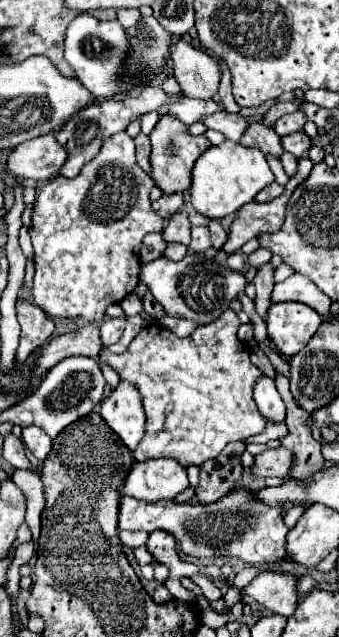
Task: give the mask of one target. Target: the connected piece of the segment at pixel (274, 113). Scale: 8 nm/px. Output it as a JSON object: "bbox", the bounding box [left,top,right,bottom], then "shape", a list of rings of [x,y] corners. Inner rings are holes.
{"bbox":[262,99,300,127],"shape":[[[296,99],[296,101],[292,101],[292,103],[276,103],[264,117],[262,117],[262,125],[266,125],[266,127],[272,127],[282,115],[288,115],[288,113],[294,113],[294,111],[298,111],[298,107],[300,107],[300,99]]]}

